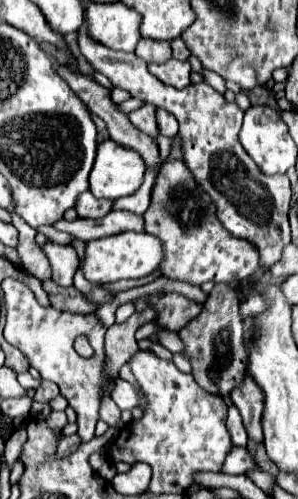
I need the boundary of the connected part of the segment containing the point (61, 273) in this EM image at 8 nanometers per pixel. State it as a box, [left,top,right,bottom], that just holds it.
[43,242,79,288]

